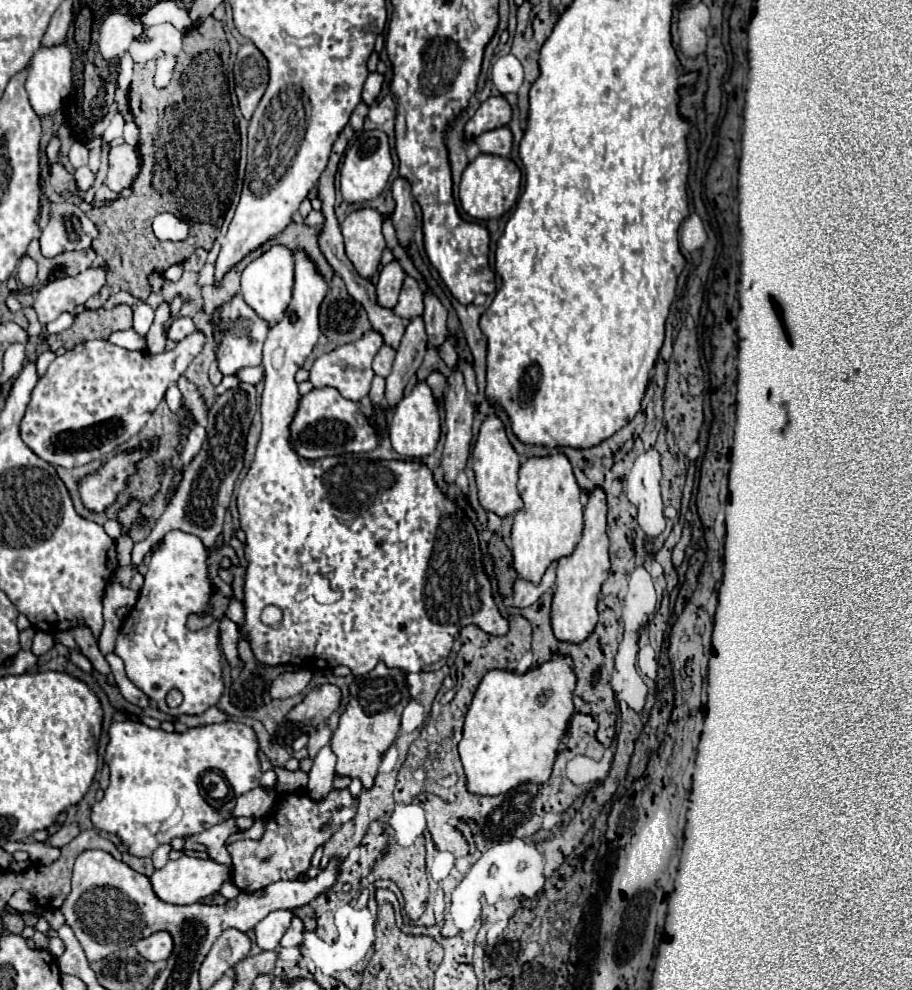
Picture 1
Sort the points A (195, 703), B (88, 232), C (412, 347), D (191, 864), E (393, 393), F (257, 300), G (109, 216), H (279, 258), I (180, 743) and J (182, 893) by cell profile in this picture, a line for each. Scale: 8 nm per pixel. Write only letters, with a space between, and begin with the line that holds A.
A
B
C E
D J
F H
G
I

